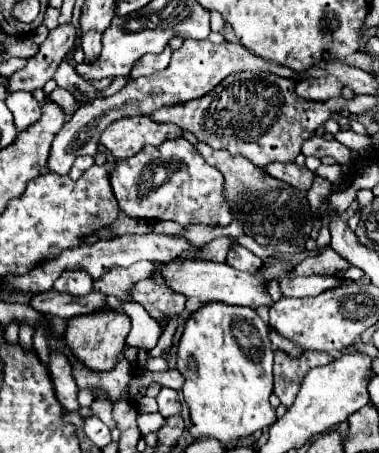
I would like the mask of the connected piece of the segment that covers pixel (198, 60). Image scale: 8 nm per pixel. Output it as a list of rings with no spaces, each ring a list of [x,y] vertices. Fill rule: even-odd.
[[[184,40],[184,44],[176,52],[172,52],[172,60],[164,72],[158,72],[156,76],[148,76],[148,78],[136,78],[136,80],[128,78],[126,86],[114,96],[96,98],[88,104],[80,104],[74,116],[64,124],[64,128],[56,134],[52,142],[48,170],[56,174],[68,174],[78,156],[96,154],[98,140],[104,128],[110,126],[110,122],[124,116],[150,116],[164,106],[174,106],[174,104],[202,98],[212,88],[216,88],[226,76],[242,70],[250,70],[250,72],[274,70],[280,76],[296,76],[290,68],[264,62],[260,60],[260,56],[252,56],[252,52],[248,52],[242,44],[234,44],[234,42],[212,44],[210,40]]]

